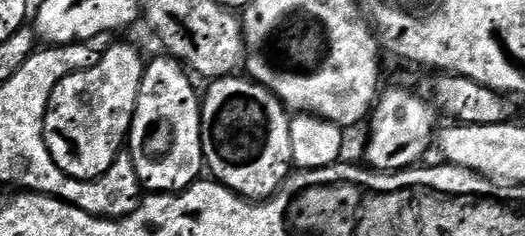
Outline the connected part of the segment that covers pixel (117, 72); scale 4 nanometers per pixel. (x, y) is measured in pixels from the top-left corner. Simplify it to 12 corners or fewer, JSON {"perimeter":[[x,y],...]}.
{"perimeter":[[114,45],[58,81],[44,139],[60,171],[108,172],[147,62]]}

